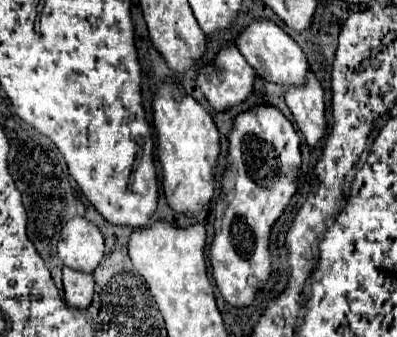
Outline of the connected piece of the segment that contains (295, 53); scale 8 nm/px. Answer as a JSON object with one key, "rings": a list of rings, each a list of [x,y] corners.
{"rings":[[[268,18],[250,20],[248,26],[238,34],[236,46],[242,52],[242,56],[248,60],[248,64],[266,80],[276,82],[282,88],[286,88],[288,84],[300,84],[304,80],[308,62],[302,48],[276,22]]]}

